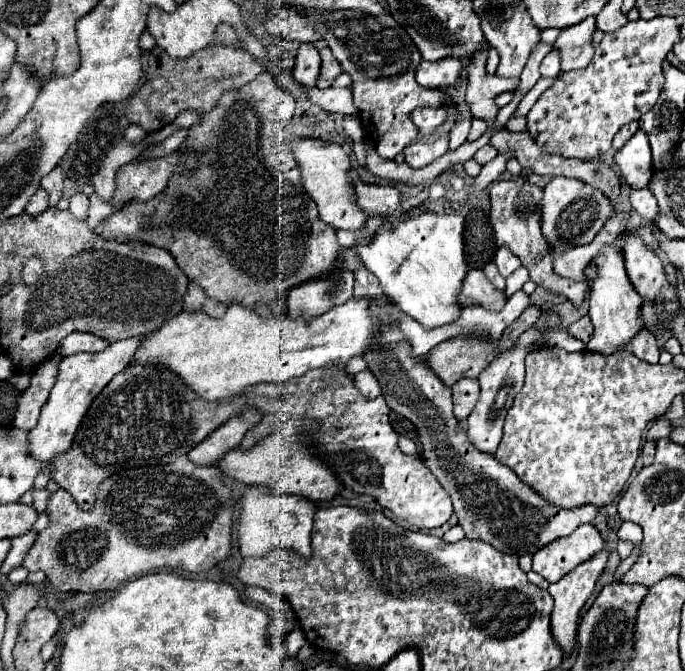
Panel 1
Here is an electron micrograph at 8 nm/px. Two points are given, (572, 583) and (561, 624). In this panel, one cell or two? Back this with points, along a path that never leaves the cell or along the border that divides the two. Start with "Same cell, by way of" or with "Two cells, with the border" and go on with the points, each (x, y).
Same cell, by way of (566, 604)

